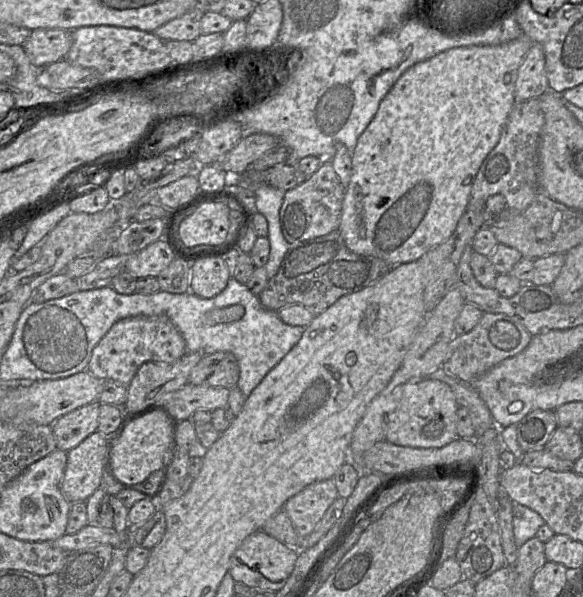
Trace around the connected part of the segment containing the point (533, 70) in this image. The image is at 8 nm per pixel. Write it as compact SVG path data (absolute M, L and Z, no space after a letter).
M533 44L518 69L515 102L538 98L549 88L545 72L545 54L540 44Z

